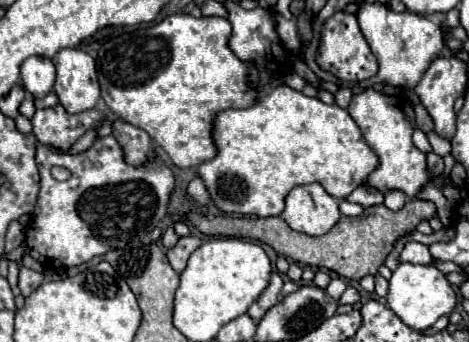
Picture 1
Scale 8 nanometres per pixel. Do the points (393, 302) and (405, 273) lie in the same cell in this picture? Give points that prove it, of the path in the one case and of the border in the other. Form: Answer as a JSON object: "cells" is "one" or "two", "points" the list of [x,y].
{"cells":"one","points":[[399,288]]}

